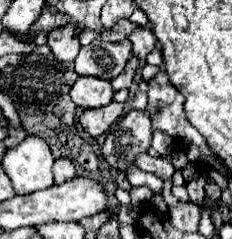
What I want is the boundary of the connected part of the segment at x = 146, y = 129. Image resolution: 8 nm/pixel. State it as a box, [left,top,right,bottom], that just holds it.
[103,112,151,170]

